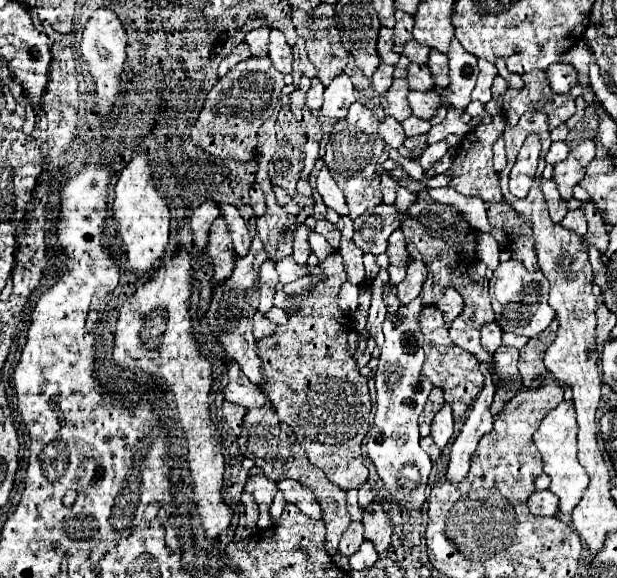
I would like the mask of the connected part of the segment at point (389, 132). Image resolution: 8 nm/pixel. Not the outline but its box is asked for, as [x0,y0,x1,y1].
[380,117,406,149]

